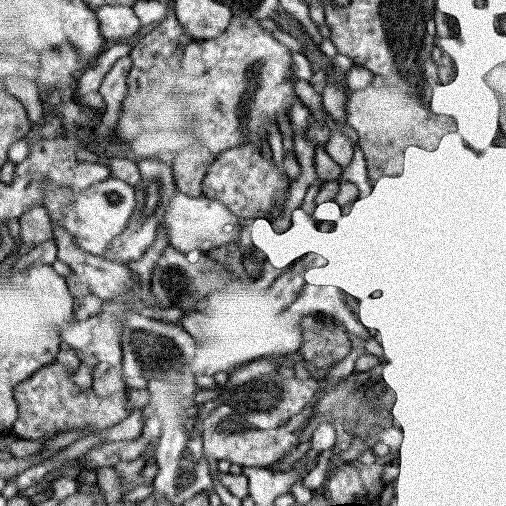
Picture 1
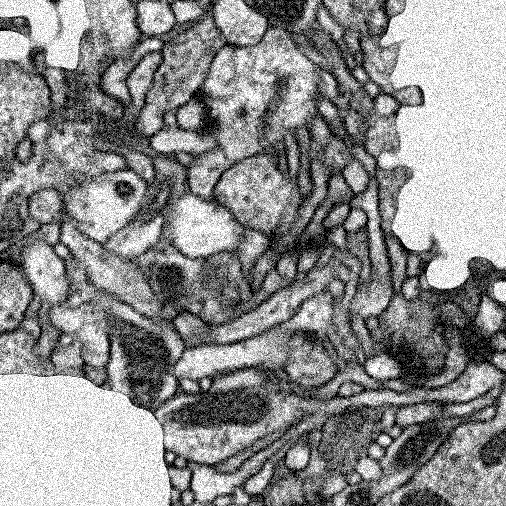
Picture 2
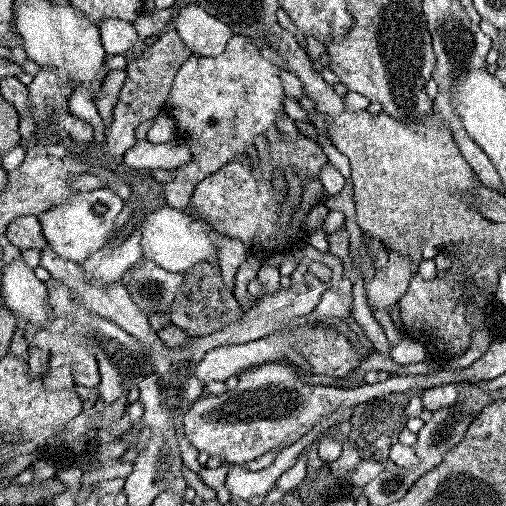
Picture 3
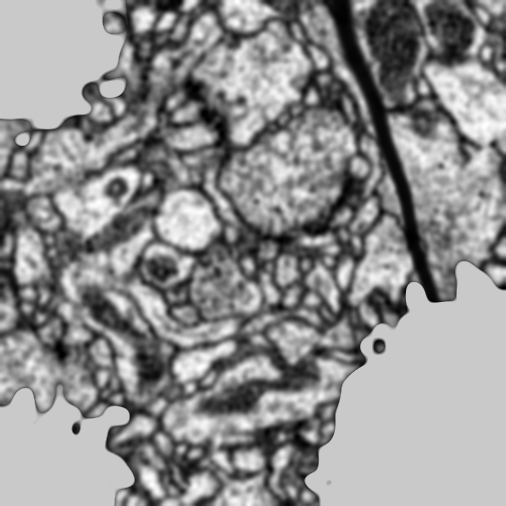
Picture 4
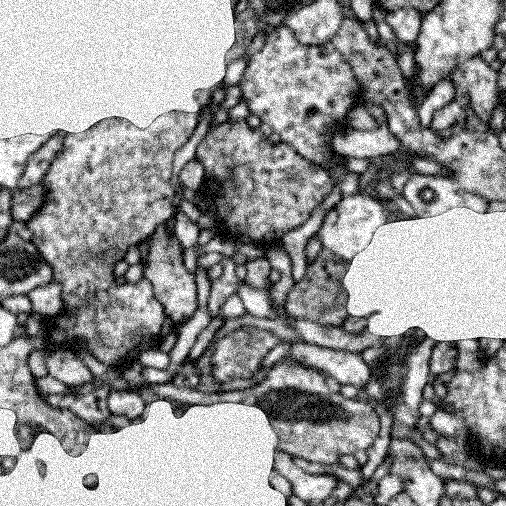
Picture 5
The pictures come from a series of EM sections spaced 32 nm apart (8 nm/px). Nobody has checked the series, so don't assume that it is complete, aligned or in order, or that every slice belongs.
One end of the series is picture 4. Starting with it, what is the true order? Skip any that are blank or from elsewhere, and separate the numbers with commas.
4, 5, 3, 2, 1

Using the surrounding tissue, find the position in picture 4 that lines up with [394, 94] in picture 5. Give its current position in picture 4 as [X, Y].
[155, 86]

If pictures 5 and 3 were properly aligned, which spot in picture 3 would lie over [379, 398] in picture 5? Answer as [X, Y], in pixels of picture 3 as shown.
[184, 397]

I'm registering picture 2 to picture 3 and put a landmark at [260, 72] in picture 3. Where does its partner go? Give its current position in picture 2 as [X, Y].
[295, 66]

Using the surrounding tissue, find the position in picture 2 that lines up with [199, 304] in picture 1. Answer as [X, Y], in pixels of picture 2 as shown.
[193, 307]

